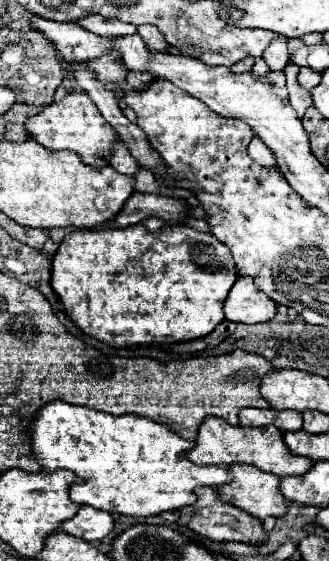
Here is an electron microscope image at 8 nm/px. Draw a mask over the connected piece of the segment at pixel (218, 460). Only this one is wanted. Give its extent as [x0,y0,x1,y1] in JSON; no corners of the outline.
[187,418,313,476]

